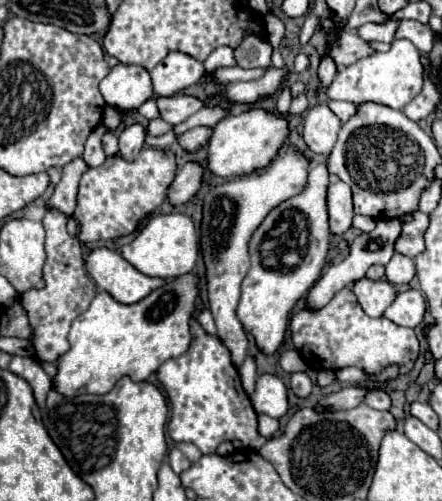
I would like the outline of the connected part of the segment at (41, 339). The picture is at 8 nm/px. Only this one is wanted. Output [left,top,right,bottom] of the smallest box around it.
[21,208,97,364]

